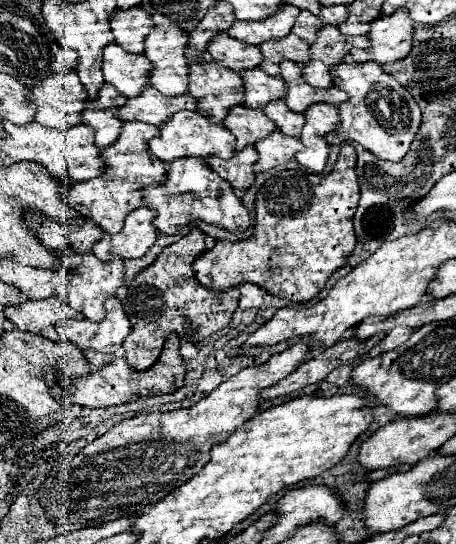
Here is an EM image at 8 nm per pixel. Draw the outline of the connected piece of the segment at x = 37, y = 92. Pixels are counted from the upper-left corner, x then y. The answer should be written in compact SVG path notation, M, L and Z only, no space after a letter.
M76 70L52 74L44 82L30 86L28 102L36 106L34 120L46 128L68 130L80 124L86 90L78 80Z

